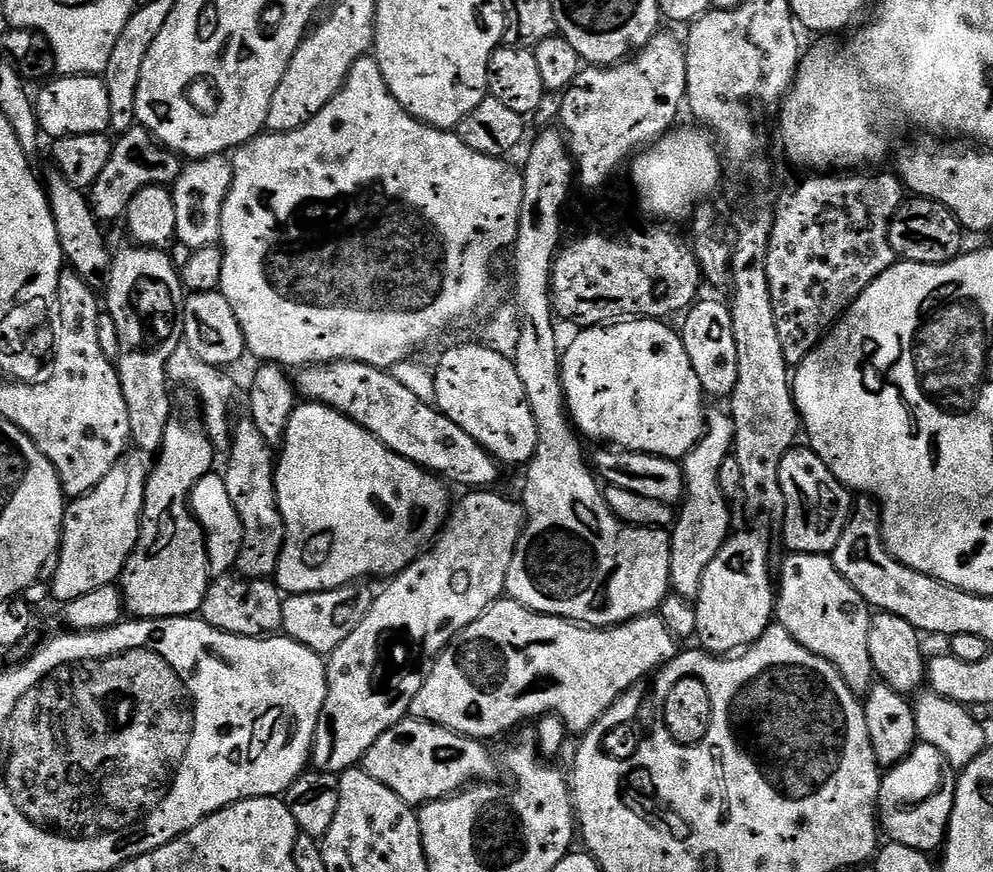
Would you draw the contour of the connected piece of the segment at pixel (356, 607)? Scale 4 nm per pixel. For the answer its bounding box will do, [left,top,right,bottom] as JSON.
[280,582,376,654]

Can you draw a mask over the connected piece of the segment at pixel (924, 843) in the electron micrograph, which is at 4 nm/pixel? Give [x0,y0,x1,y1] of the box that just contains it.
[878,743,957,853]

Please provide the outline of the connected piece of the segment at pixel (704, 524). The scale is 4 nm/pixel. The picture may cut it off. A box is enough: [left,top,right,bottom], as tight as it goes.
[668,411,734,601]

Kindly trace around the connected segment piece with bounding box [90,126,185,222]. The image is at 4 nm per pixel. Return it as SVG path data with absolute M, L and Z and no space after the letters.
M137 126L129 132L119 133L118 139L112 145L110 162L106 162L106 170L98 174L98 182L94 182L90 189L90 199L92 208L96 212L96 219L101 222L116 220L119 216L121 219L130 206L130 198L138 194L138 190L146 186L175 184L184 166L185 161L181 157L165 148L163 144L159 144L145 128Z

